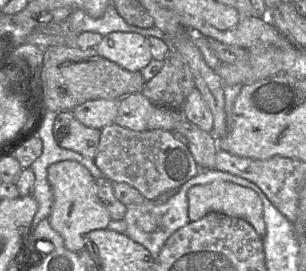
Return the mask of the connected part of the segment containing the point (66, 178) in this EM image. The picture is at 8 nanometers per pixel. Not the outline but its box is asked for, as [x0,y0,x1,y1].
[48,160,111,253]

